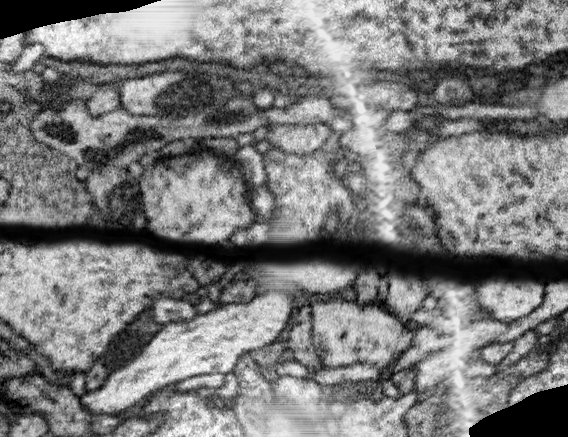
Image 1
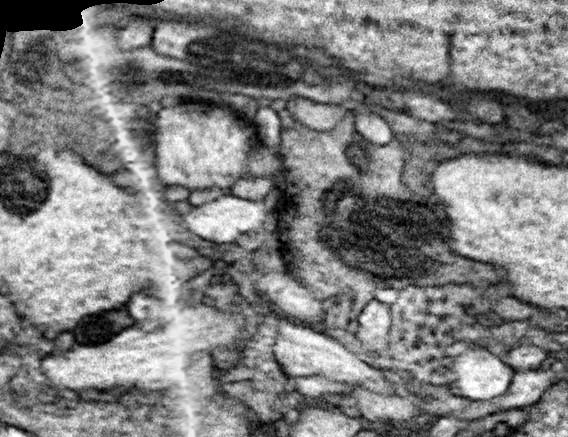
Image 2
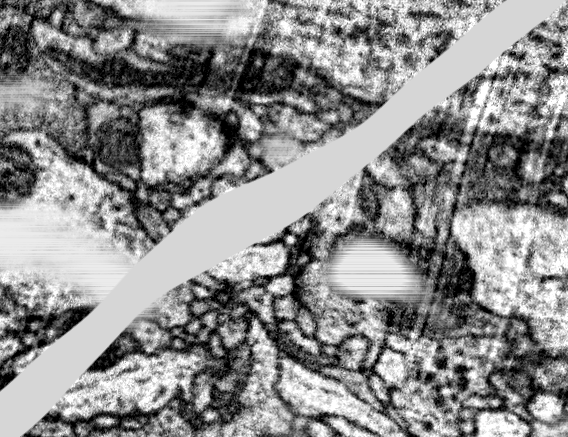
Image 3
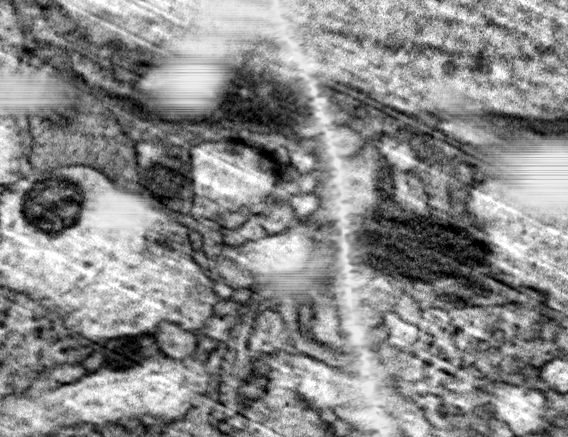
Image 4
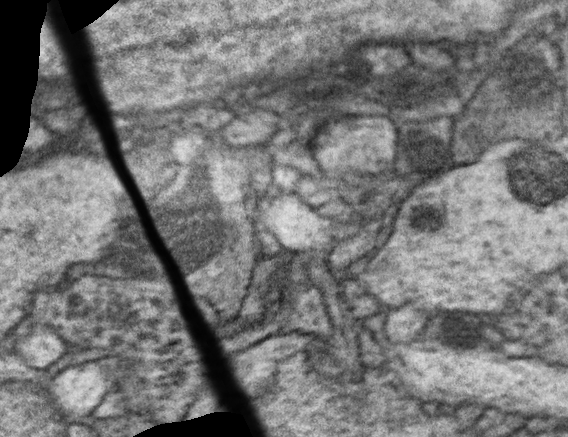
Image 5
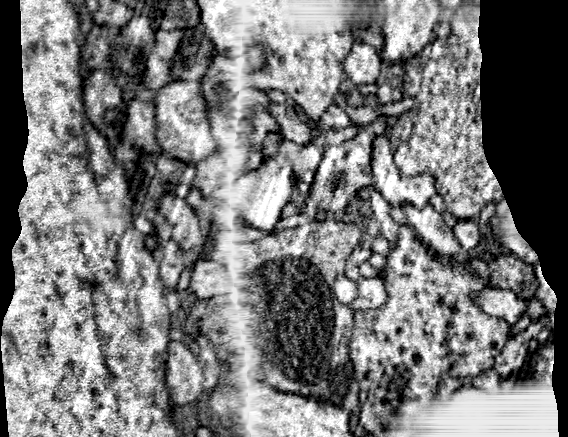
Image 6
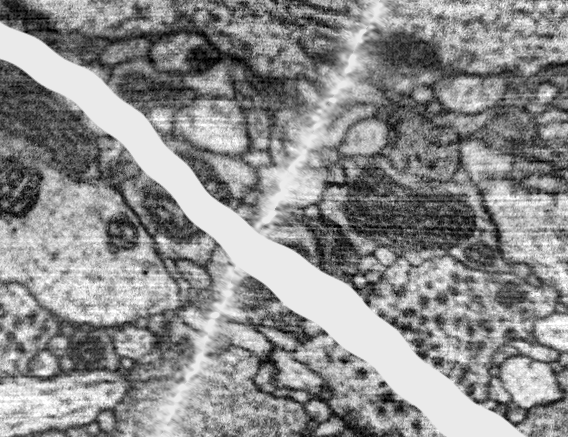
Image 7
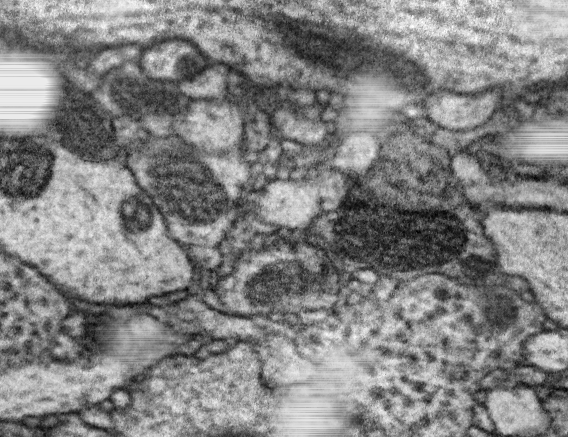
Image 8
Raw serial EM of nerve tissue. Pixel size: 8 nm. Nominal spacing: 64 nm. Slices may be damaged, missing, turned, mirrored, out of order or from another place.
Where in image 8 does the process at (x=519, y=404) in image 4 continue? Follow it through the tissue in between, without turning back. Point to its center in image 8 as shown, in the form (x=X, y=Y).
(x=517, y=413)

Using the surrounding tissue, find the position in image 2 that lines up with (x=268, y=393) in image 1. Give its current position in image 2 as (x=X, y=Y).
(x=221, y=394)

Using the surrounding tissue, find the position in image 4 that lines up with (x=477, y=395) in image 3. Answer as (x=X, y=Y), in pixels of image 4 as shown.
(x=489, y=365)

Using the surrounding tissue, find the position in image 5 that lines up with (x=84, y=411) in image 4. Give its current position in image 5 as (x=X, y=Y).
(x=503, y=386)

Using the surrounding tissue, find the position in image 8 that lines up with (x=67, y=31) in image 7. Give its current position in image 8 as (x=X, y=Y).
(x=61, y=35)

